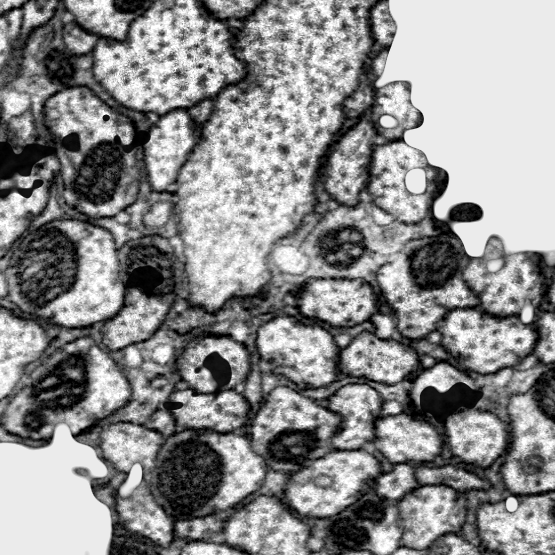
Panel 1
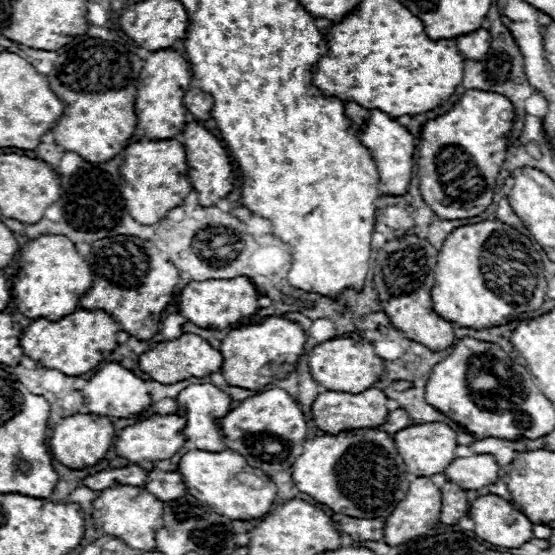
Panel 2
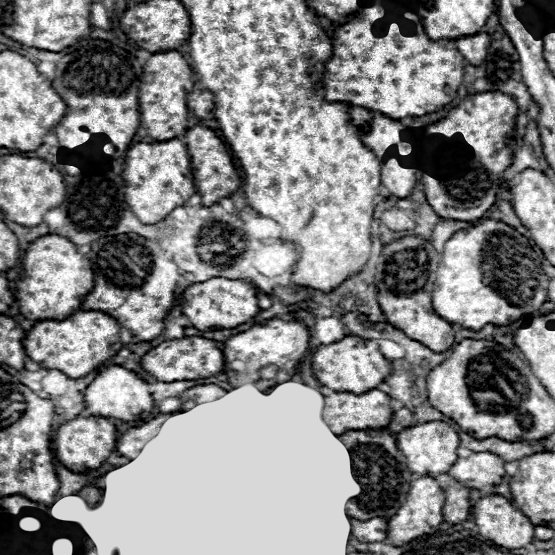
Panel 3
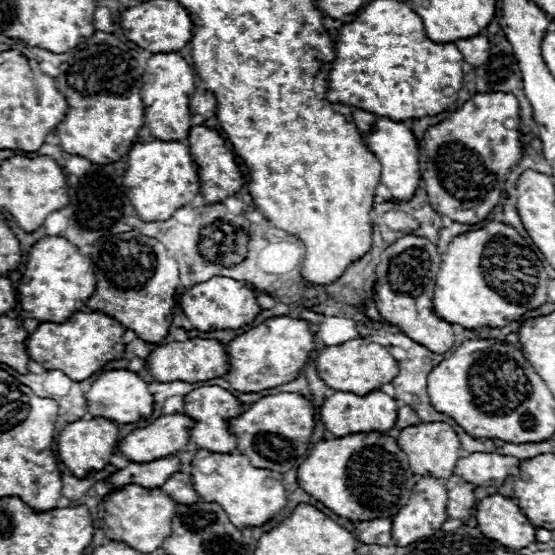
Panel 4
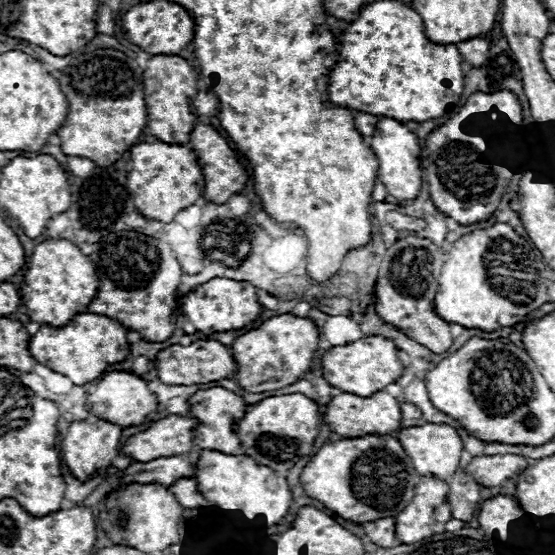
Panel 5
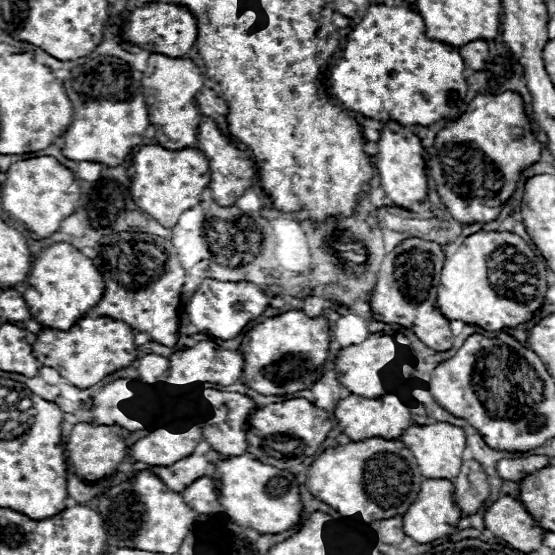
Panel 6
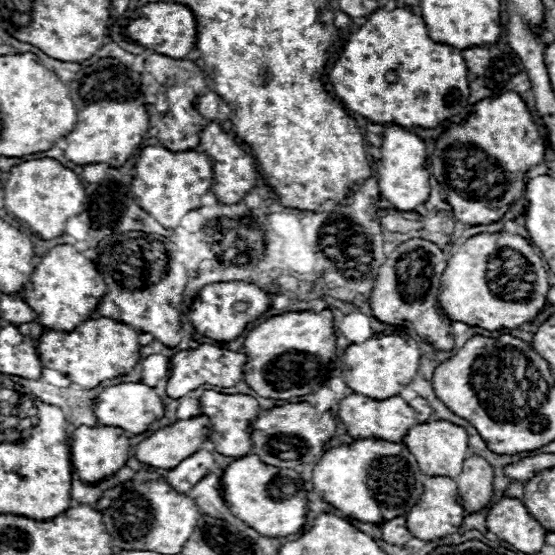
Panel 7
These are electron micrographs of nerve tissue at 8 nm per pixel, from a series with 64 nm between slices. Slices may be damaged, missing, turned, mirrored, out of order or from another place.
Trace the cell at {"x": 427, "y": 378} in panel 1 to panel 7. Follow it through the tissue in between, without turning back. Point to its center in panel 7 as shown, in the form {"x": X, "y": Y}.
{"x": 132, "y": 406}

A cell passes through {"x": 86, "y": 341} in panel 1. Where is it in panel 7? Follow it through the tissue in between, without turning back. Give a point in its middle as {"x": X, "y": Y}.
{"x": 502, "y": 385}

